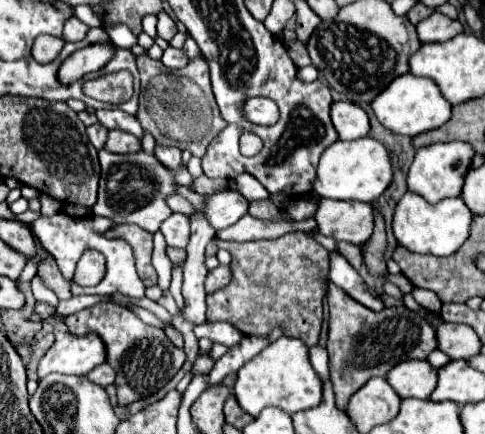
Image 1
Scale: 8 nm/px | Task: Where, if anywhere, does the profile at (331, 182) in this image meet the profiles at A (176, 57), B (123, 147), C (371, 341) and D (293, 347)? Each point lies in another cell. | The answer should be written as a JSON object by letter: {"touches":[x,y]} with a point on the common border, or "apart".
{"A":"apart","B":"apart","C":"apart","D":"apart"}

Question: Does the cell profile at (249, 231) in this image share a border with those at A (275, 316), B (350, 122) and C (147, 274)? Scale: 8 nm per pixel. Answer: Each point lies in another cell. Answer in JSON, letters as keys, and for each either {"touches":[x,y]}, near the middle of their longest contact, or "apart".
{"A":{"touches":[249,240]},"B":"apart","C":"apart"}

